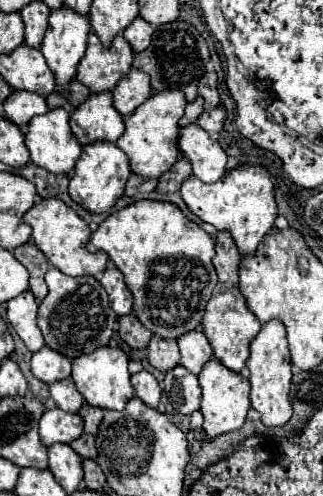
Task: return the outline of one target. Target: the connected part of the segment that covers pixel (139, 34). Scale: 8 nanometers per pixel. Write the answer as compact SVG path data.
M137 16L137 18L129 24L129 28L125 28L123 36L127 38L127 42L131 44L131 48L133 48L135 52L141 52L141 50L145 50L145 48L151 44L153 26L151 26L147 20L143 20L141 16Z

